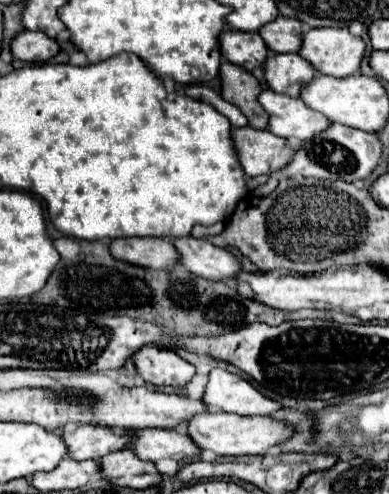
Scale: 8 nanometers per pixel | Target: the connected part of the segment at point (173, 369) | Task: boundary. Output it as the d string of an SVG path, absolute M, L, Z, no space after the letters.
M142 346L134 354L138 374L154 386L186 386L194 376L194 366L164 346Z

